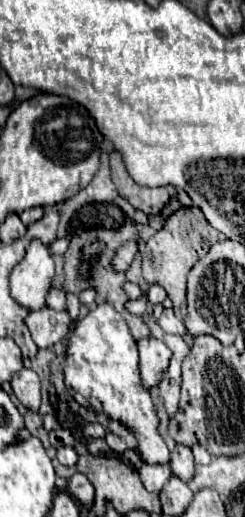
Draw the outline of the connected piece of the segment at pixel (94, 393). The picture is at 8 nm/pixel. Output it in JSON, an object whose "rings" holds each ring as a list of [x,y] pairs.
{"rings":[[[98,304],[74,328],[66,352],[64,382],[74,400],[78,400],[82,406],[104,412],[110,418],[116,418],[132,428],[136,432],[138,452],[142,454],[144,462],[168,464],[170,452],[156,432],[158,416],[154,404],[148,390],[140,384],[136,340],[132,338],[124,318],[114,310],[114,306]]]}

